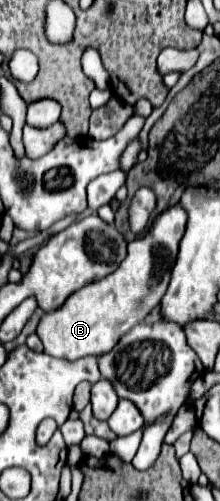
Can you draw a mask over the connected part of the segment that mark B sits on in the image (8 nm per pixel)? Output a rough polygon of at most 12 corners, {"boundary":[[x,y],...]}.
{"boundary":[[165,210],[113,274],[37,324],[43,352],[99,358],[159,306],[187,214]]}

